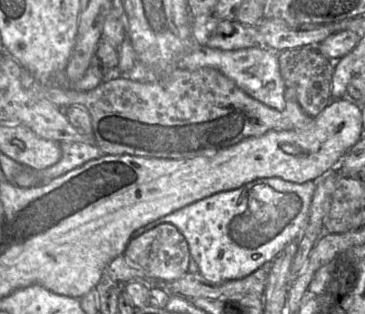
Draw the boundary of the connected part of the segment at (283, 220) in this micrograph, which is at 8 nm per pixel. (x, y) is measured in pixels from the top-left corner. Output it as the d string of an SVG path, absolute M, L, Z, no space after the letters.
M281 178L256 179L239 188L221 191L191 203L136 230L132 238L163 223L174 225L185 237L191 260L188 271L199 272L211 282L242 279L270 263L293 240L301 238L308 217L316 182L296 184Z

